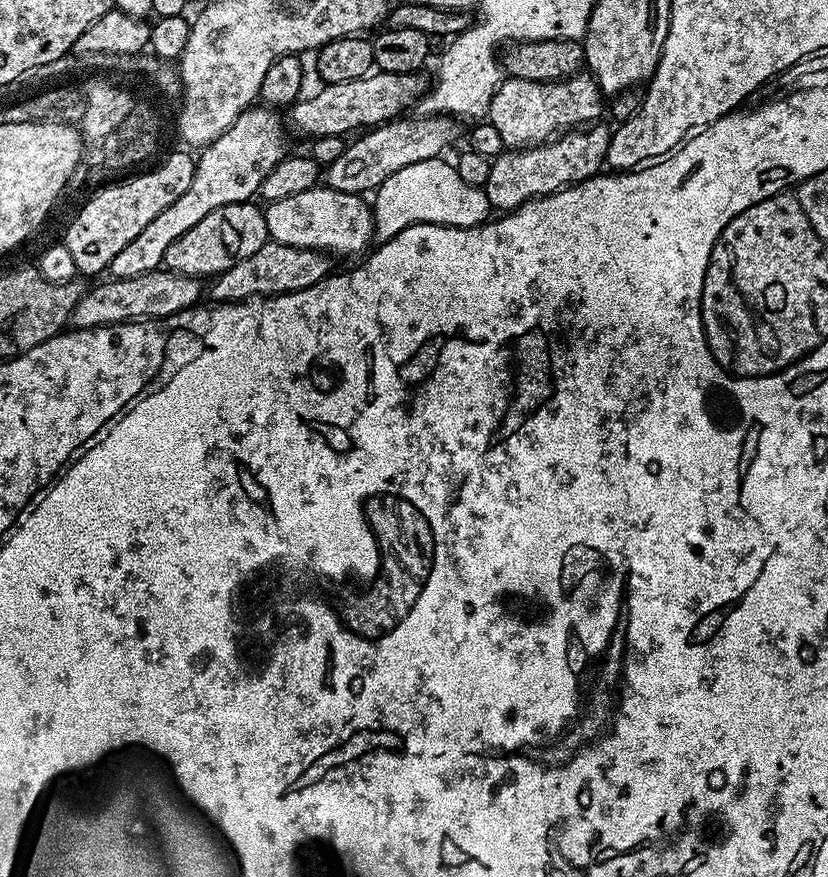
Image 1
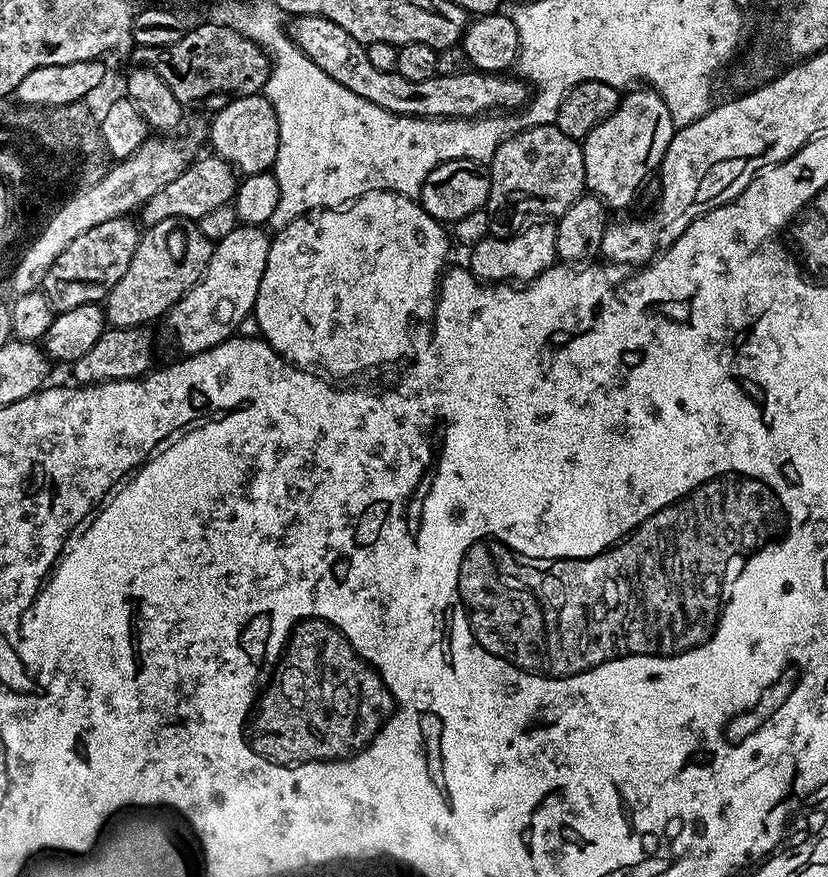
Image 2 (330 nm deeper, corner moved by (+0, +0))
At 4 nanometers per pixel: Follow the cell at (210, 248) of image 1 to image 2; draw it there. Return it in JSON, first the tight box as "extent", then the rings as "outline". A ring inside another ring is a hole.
{"extent":[102,220,213,328],"outline":[[[167,220],[151,225],[148,232],[141,235],[134,258],[130,258],[130,266],[126,266],[126,274],[118,278],[102,304],[104,319],[111,327],[142,328],[151,325],[151,320],[159,316],[161,319],[204,275],[212,257],[213,241],[207,240],[200,231],[192,230],[184,240],[180,257],[176,257],[172,253],[172,231],[175,228],[178,228],[177,221]]]}

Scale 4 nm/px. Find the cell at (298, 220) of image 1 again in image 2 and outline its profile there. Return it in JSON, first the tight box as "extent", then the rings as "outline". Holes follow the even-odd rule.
{"extent":[254,192,449,376],"outline":[[[367,192],[343,210],[340,208],[318,208],[315,212],[305,212],[296,220],[279,229],[271,237],[270,254],[266,258],[266,274],[262,274],[262,286],[258,286],[258,298],[254,309],[254,321],[260,327],[259,335],[289,364],[310,372],[332,376],[356,376],[359,372],[368,372],[371,368],[380,368],[383,364],[392,364],[400,360],[412,348],[412,319],[417,316],[425,322],[433,319],[436,311],[436,298],[440,287],[440,277],[446,271],[448,260],[449,233],[444,233],[445,225],[435,220],[413,197],[397,192]]]}

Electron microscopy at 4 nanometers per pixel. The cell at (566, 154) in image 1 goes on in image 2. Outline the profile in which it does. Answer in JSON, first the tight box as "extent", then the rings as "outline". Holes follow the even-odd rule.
{"extent":[466,222,557,284],"outline":[[[532,222],[507,238],[489,234],[471,245],[469,252],[472,253],[466,264],[477,280],[489,284],[527,282],[557,263],[556,225],[552,222]]]}

